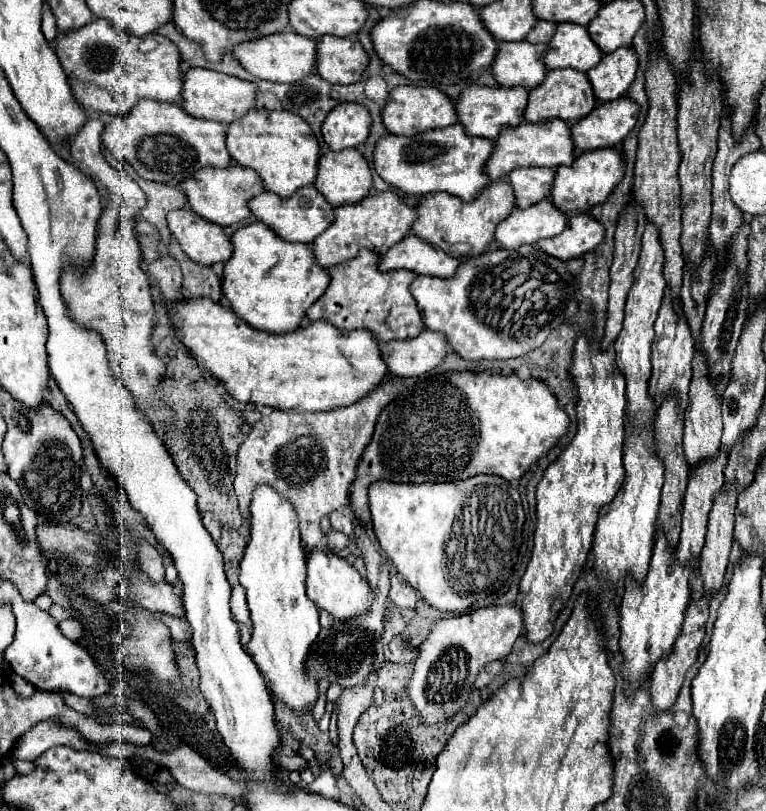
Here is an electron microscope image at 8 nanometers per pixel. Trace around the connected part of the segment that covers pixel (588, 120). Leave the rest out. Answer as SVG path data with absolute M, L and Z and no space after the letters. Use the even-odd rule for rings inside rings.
M629 98L599 102L585 118L571 126L573 146L577 150L597 150L621 144L637 122L637 104Z

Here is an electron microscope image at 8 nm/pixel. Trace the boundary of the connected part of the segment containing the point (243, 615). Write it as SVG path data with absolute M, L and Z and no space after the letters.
M237 584L233 588L231 594L231 614L237 622L245 624L247 628L251 628L251 618L249 618L249 608L247 608L247 598L245 598L245 590L241 584Z

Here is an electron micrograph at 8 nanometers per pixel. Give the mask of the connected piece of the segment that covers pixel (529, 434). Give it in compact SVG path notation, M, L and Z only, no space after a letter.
M443 372L425 376L413 388L389 402L379 414L377 430L363 452L357 466L357 478L351 486L353 514L361 524L371 522L367 488L381 478L395 482L455 482L475 474L497 474L507 480L517 480L567 434L567 426L567 414L541 380L521 380L517 374L503 376L489 372Z

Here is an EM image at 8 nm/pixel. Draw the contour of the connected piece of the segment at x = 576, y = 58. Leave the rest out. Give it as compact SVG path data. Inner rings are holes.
M557 24L557 30L545 52L547 68L573 68L579 72L587 72L599 60L601 50L597 50L597 44L589 38L587 30L581 24Z

